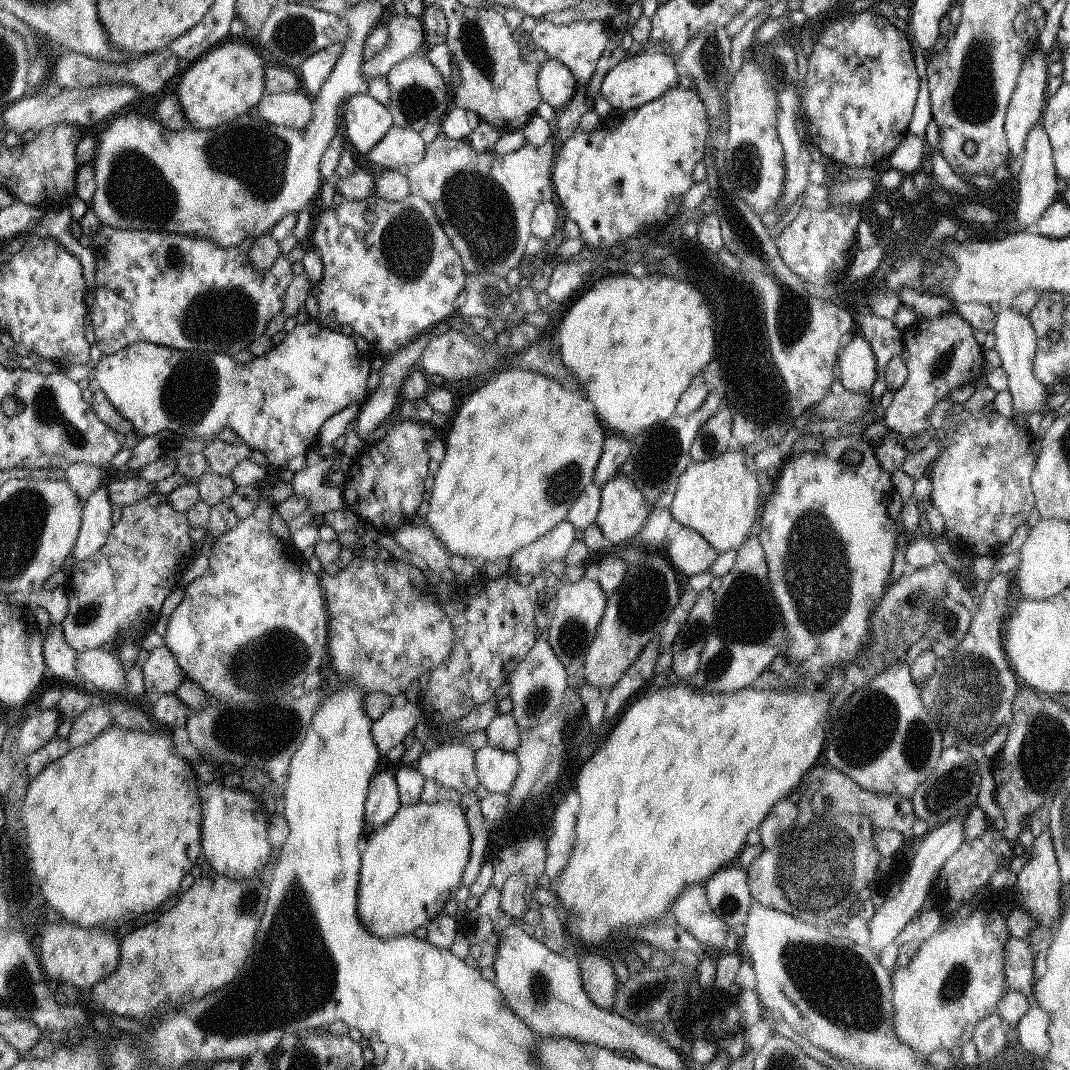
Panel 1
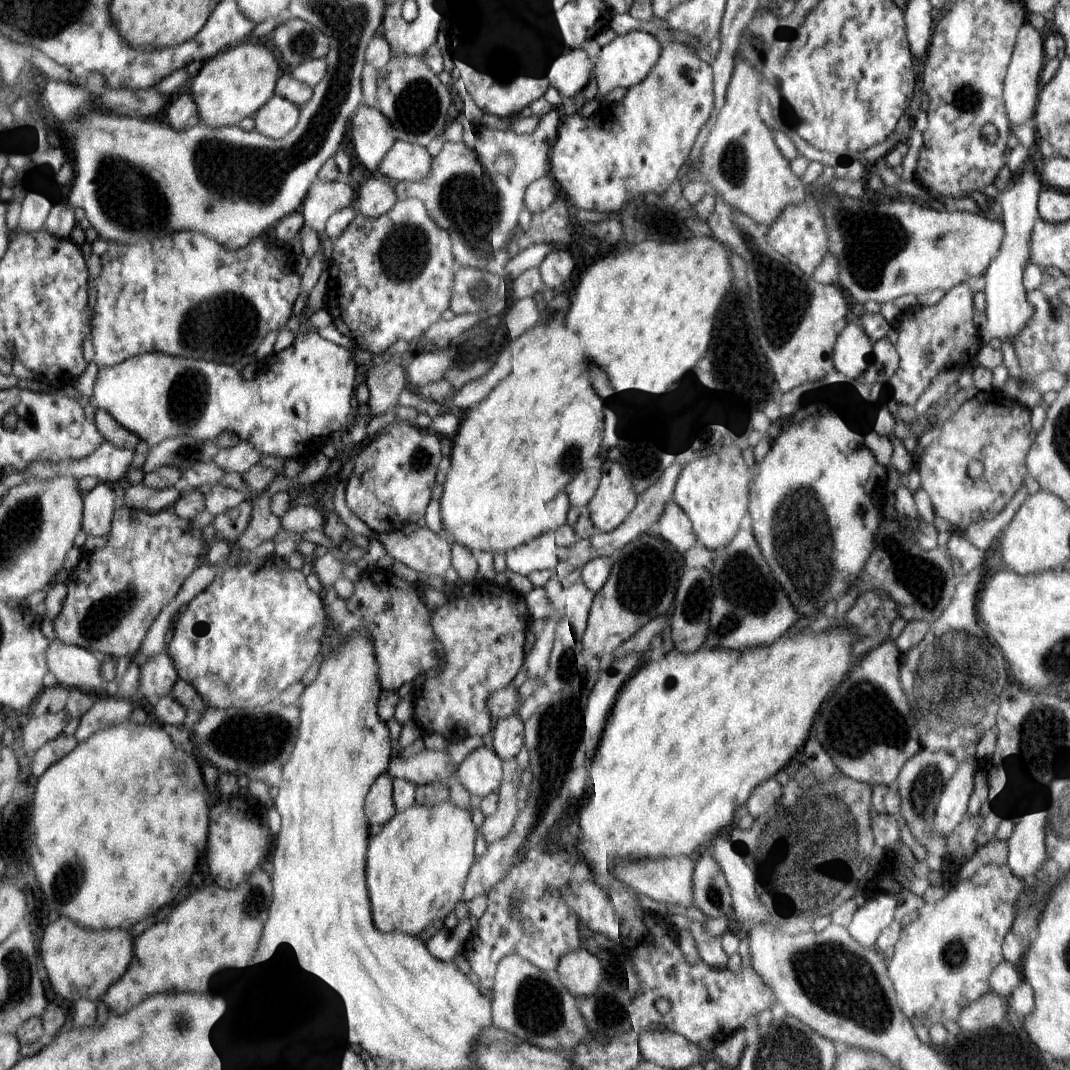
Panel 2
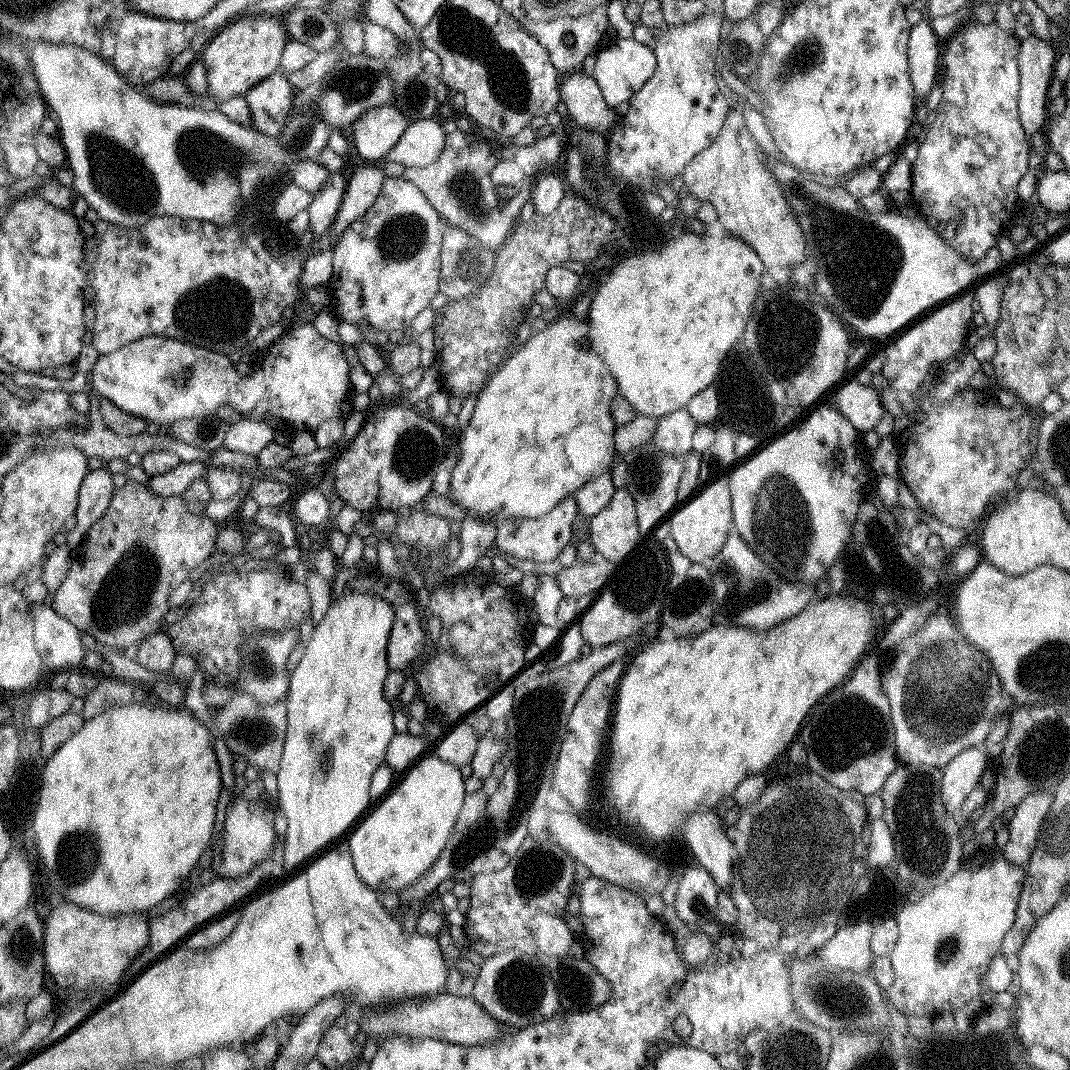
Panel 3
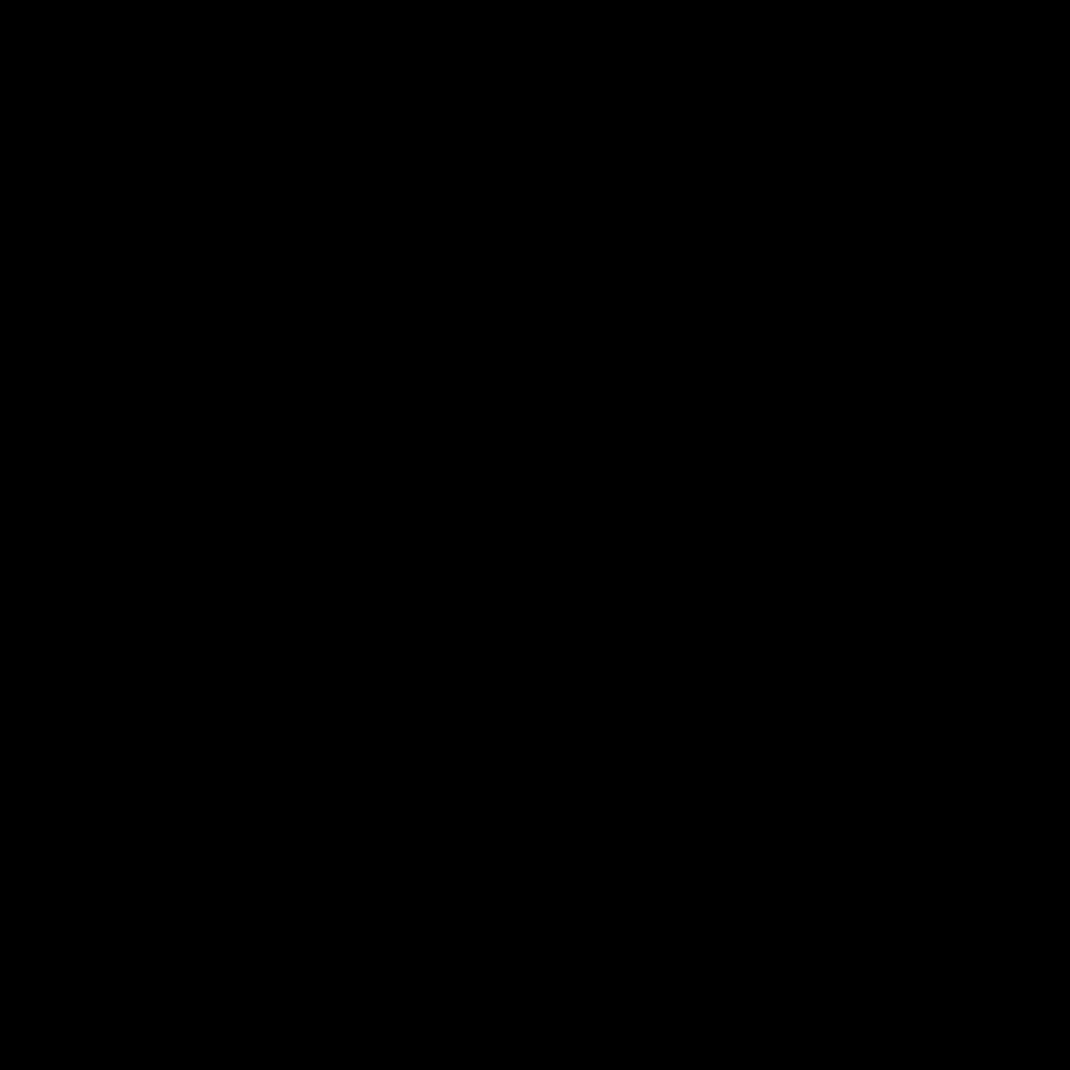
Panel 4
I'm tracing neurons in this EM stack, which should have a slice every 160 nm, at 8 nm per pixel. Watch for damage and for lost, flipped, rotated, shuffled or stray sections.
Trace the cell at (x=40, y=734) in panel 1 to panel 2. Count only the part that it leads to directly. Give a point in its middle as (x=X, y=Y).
(x=37, y=730)

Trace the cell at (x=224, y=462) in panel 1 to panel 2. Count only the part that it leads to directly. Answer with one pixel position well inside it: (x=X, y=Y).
(x=240, y=460)

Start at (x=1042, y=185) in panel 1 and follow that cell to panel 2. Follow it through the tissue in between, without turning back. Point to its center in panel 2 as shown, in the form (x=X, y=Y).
(x=1006, y=300)

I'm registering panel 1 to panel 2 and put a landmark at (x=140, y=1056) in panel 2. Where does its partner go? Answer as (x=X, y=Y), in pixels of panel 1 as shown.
(x=138, y=1043)

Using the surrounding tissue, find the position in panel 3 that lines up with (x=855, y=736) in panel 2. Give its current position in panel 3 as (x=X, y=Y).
(x=853, y=745)

